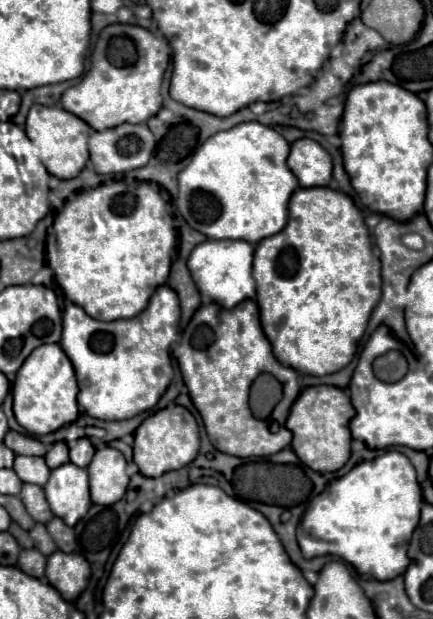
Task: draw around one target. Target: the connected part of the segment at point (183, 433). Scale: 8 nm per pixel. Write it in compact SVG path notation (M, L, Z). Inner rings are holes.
M170 403L166 409L160 409L158 413L144 419L134 433L134 463L146 477L160 477L166 471L186 467L196 459L198 449L200 449L198 423L188 409L176 403Z

